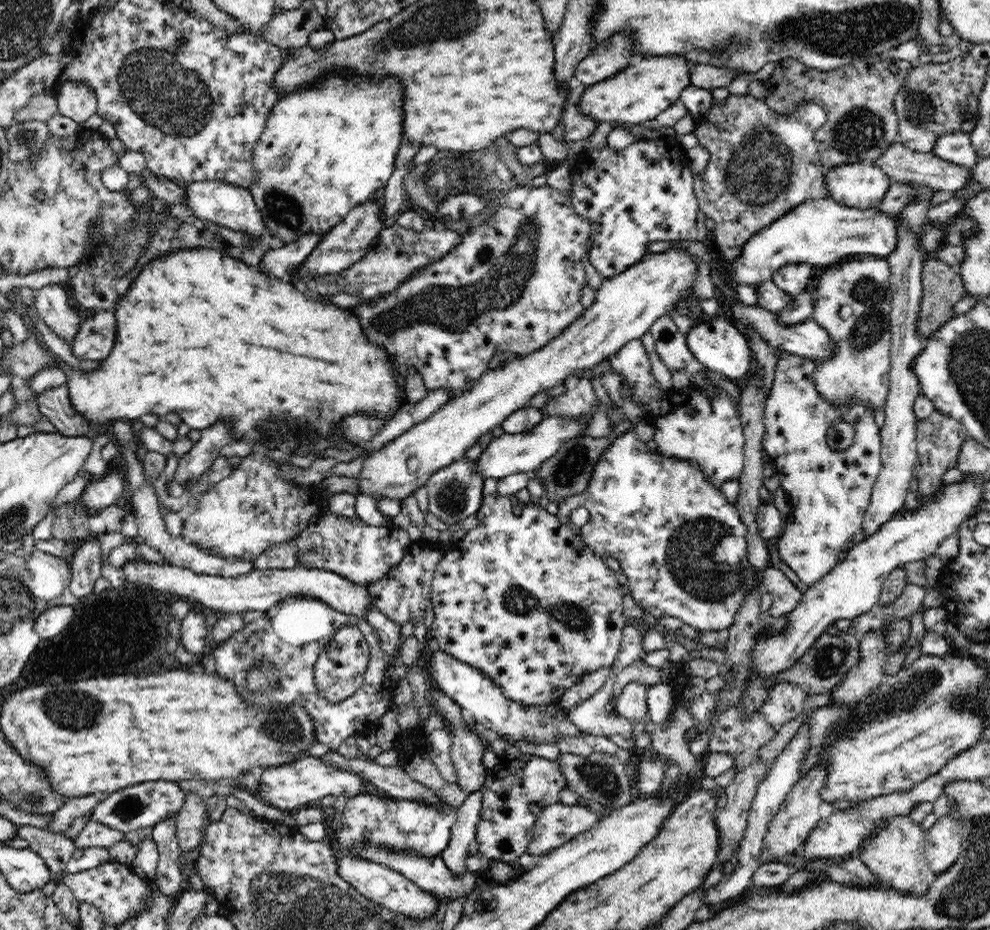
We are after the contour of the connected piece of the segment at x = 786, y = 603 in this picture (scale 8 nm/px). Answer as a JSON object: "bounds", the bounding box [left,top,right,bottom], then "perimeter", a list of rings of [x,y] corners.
{"bounds":[761,565,803,617],"perimeter":[[[769,565],[764,570],[761,585],[772,597],[772,607],[769,614],[775,617],[793,612],[803,598],[802,592],[777,567]]]}

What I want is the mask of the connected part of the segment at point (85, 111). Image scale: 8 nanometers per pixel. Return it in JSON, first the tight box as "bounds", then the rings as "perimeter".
{"bounds":[56,81,97,123],"perimeter":[[[66,81],[56,92],[57,113],[74,122],[85,123],[97,113],[95,92],[83,82]]]}

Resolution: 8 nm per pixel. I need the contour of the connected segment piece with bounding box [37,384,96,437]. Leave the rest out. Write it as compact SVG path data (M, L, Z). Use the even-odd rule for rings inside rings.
M60 384L60 386L41 392L37 398L37 407L62 435L70 437L79 437L80 435L84 435L84 437L96 436L89 420L86 420L81 412L78 414L71 405L67 384Z

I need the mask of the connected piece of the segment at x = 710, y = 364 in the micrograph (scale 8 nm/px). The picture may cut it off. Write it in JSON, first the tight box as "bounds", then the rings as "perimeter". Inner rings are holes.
{"bounds":[685,316,752,378],"perimeter":[[[710,316],[700,322],[696,322],[685,335],[690,352],[703,363],[705,368],[724,374],[727,378],[744,378],[750,374],[750,362],[752,362],[752,349],[749,340],[744,338],[744,332],[738,332],[726,319]]]}

